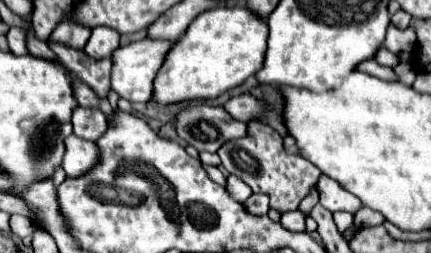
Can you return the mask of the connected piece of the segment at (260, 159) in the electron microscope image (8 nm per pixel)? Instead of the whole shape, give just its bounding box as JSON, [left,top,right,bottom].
[217,119,321,213]

